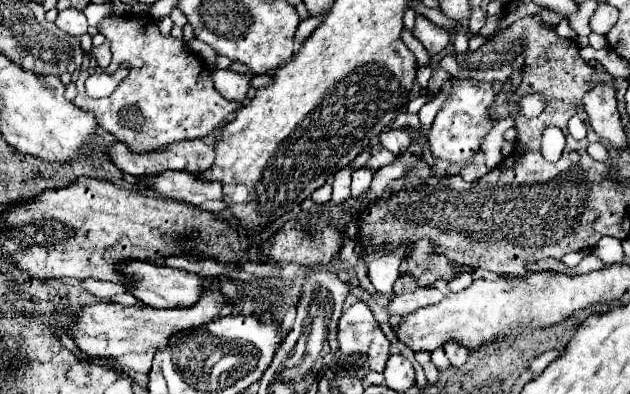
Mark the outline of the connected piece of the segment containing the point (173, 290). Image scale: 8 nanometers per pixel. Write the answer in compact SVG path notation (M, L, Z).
M130 261L126 265L118 267L124 275L130 275L128 287L132 293L144 301L144 305L154 309L176 309L176 307L192 307L196 305L196 299L202 295L202 287L210 277L200 277L190 271L172 269L172 267L158 267L146 261Z

